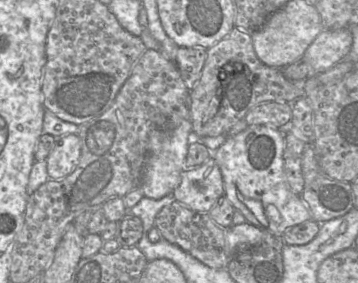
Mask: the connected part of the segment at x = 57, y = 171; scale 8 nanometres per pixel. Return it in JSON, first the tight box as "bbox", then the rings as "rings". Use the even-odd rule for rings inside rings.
{"bbox":[46,134,81,180],"rings":[[[75,134],[54,137],[54,146],[46,164],[49,180],[61,180],[77,167],[81,154],[81,140]]]}

